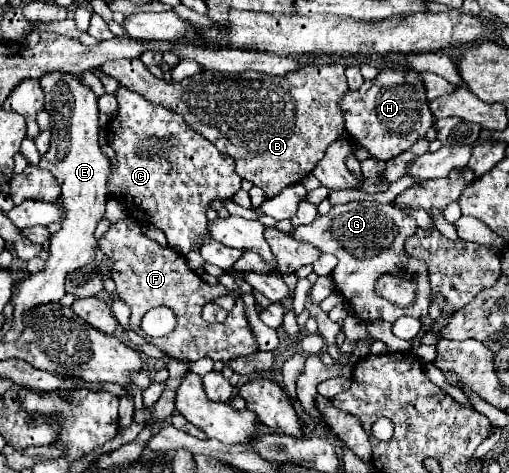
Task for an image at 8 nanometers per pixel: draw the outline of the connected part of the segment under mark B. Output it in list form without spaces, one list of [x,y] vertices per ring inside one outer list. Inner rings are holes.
[[[120,59],[102,65],[102,73],[126,89],[138,91],[146,101],[182,115],[190,129],[230,155],[236,161],[238,175],[260,187],[266,199],[310,175],[328,145],[344,131],[338,103],[348,91],[348,83],[342,65],[308,65],[302,73],[290,73],[288,77],[256,71],[240,75],[202,71],[182,83],[166,83],[154,77],[142,61]]]

